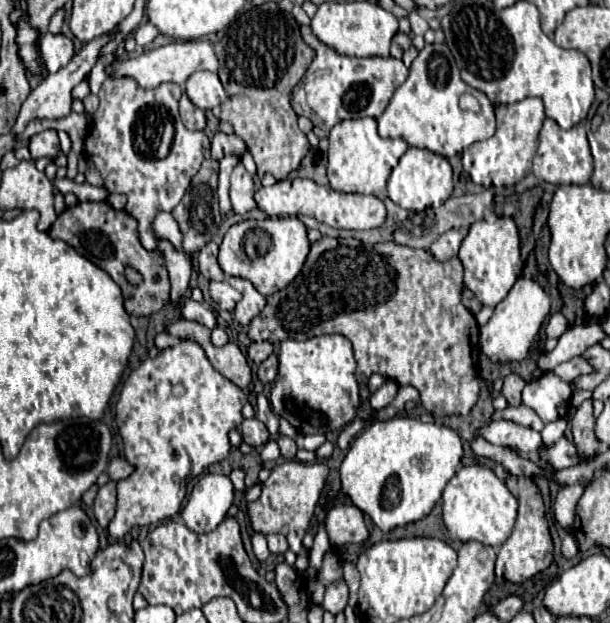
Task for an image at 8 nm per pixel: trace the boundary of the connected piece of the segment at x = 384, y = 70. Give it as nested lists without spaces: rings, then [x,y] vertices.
[[[301,26],[303,40],[317,52],[313,64],[305,72],[303,80],[293,90],[293,110],[299,116],[307,116],[315,126],[329,132],[337,122],[347,118],[379,118],[393,92],[407,80],[409,68],[403,64],[403,60],[397,58],[381,58],[381,56],[369,56],[369,58],[357,58],[357,56],[343,56],[335,52],[333,48],[325,46],[315,38],[309,26]]]

